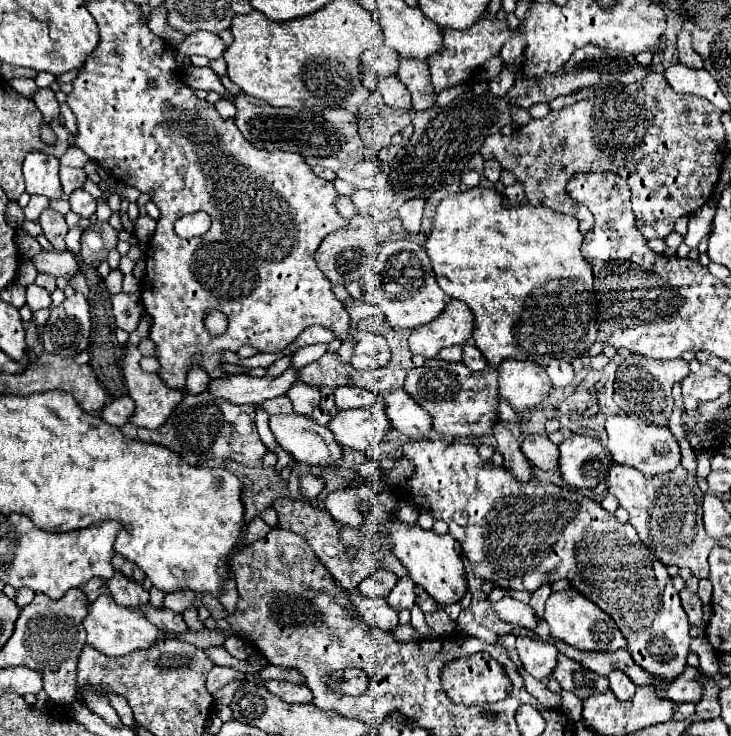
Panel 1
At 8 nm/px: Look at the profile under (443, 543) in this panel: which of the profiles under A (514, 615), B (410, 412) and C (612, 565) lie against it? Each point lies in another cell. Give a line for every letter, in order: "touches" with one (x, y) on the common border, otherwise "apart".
A: apart
B: apart
C: touches (455, 542)

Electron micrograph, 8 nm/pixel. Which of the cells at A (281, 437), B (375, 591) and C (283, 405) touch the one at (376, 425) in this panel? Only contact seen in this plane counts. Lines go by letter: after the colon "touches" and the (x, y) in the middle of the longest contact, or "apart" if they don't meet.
A: touches (333, 436)
B: apart
C: apart

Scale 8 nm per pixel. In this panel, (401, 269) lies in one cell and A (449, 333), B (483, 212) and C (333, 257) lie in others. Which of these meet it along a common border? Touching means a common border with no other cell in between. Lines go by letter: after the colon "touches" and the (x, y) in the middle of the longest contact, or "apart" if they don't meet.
A: touches (432, 319)
B: touches (433, 271)
C: touches (380, 250)

